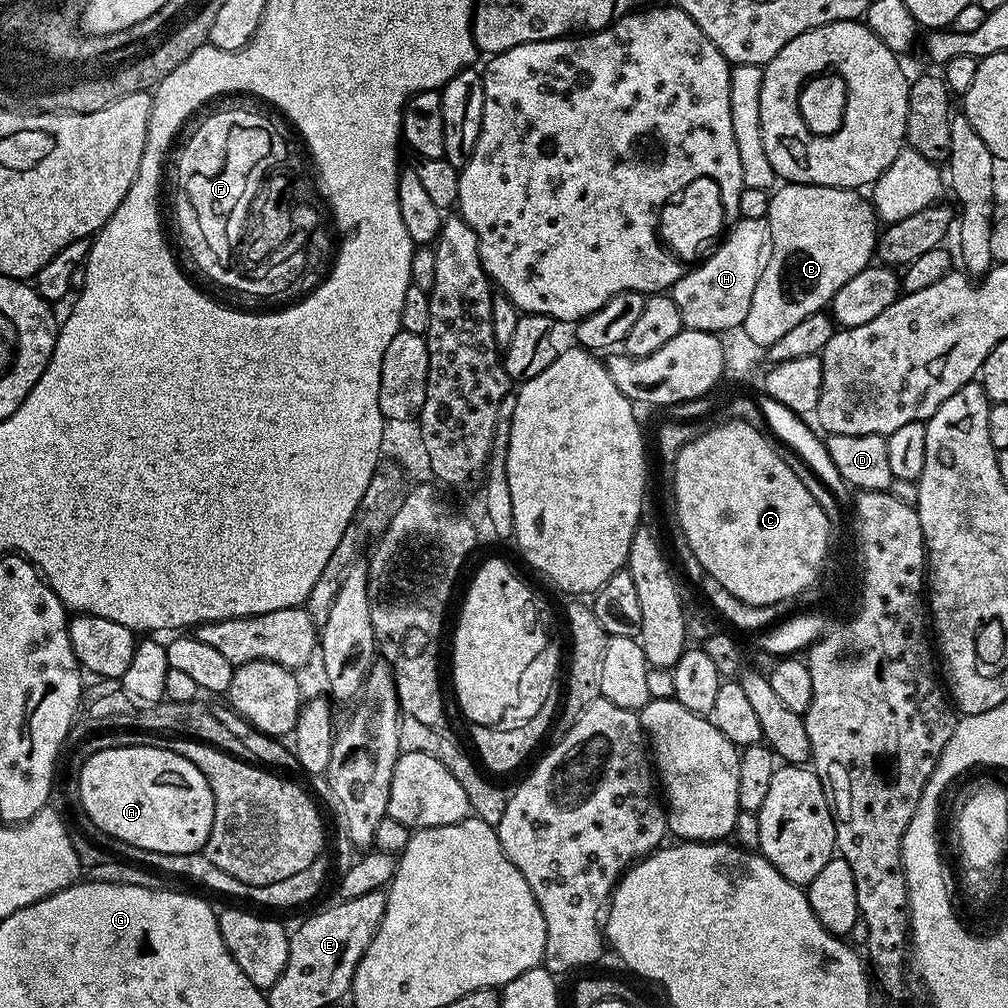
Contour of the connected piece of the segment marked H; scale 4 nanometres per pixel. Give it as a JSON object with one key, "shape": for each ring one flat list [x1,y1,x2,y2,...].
{"shape":[[741,218,712,249,712,256,680,275,670,295,678,306,678,314,682,314,685,328,725,334,743,325,750,310,750,298,754,298,754,286,758,286,764,262,770,258,772,239,767,219]]}

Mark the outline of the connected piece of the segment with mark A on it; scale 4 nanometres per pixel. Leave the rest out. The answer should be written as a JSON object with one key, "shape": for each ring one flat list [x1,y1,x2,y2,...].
{"shape":[[124,742,121,748,104,748,94,753,80,768,80,804,93,826,101,828,112,840,121,840,147,852,200,852,214,822,213,791,194,762,154,746,130,746]]}

